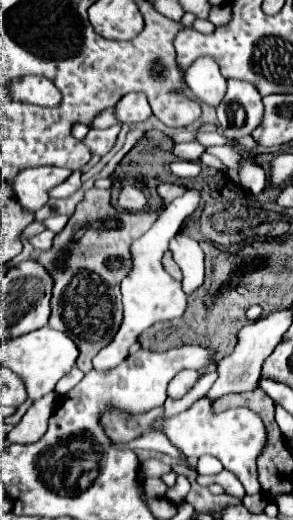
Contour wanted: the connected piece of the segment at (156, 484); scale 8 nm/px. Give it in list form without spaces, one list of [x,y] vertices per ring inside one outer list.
[[[159,477],[147,478],[144,482],[144,490],[148,496],[163,497],[168,487]]]

